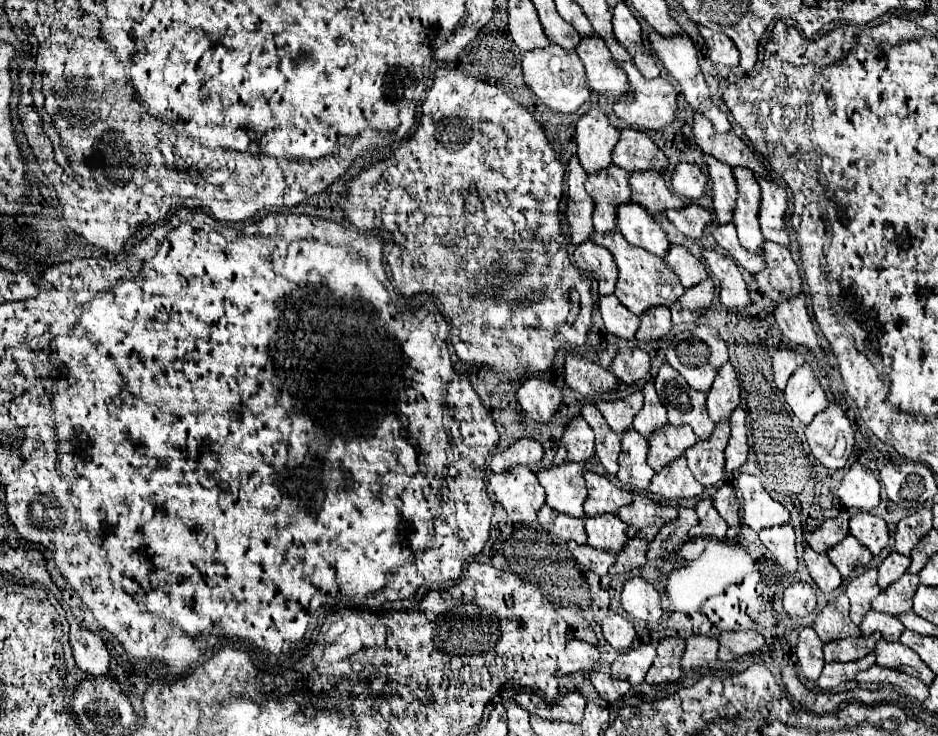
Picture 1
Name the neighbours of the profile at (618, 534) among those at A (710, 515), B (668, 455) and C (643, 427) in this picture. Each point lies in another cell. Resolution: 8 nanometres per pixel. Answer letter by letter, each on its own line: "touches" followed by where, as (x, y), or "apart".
A: apart
B: apart
C: apart

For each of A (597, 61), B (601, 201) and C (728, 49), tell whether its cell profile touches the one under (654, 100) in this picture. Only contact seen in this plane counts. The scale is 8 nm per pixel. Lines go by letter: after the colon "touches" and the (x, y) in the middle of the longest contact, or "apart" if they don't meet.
A: touches (628, 84)
B: apart
C: apart

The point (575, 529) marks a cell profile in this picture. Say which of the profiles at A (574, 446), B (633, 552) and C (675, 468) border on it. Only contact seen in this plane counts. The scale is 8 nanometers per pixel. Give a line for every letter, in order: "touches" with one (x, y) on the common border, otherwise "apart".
A: apart
B: apart
C: apart

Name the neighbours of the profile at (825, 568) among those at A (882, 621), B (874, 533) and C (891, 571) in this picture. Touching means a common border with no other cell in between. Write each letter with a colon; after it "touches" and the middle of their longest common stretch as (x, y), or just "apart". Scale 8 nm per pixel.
A: apart
B: apart
C: apart

